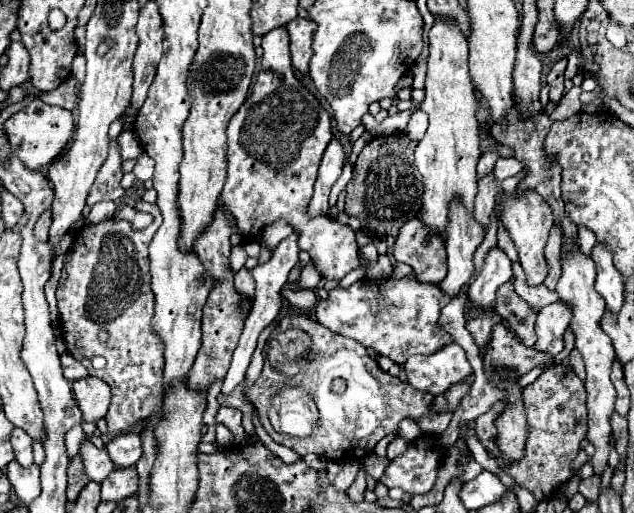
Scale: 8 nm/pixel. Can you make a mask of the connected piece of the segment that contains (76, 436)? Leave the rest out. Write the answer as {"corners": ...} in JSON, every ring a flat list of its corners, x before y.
{"corners":[[81,423,79,425,75,425,75,427,73,427,69,433,67,433,65,445,69,460,71,460,78,453,81,443,88,439,88,436,82,429]]}

